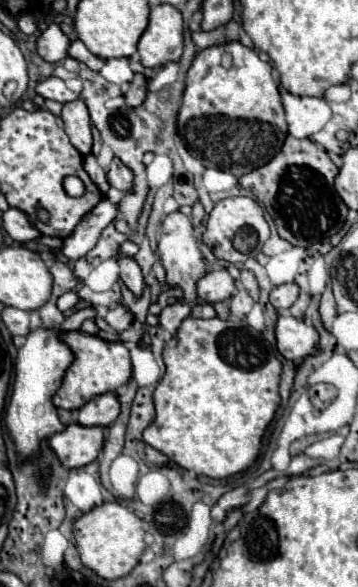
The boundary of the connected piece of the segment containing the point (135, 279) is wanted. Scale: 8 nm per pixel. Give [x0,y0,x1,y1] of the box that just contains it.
[117,257,145,297]

